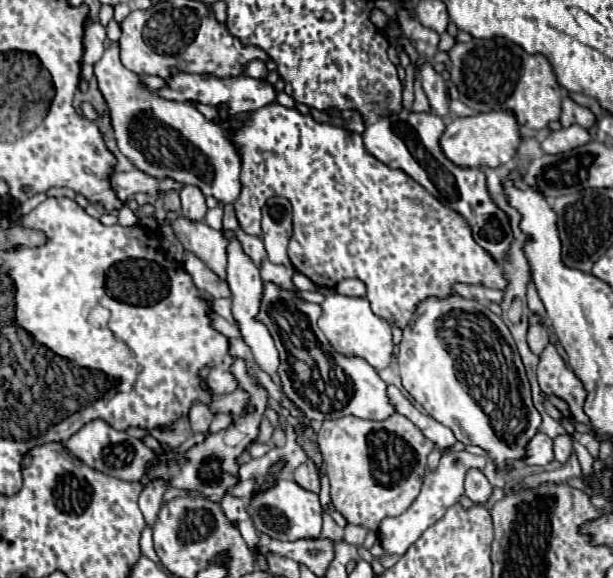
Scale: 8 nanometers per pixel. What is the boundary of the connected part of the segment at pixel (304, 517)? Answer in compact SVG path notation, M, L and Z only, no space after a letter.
M278 478L274 488L266 488L266 492L254 492L250 496L248 514L260 534L266 534L276 540L300 540L310 536L320 536L322 528L322 506L318 502L318 494L304 490L294 480Z

